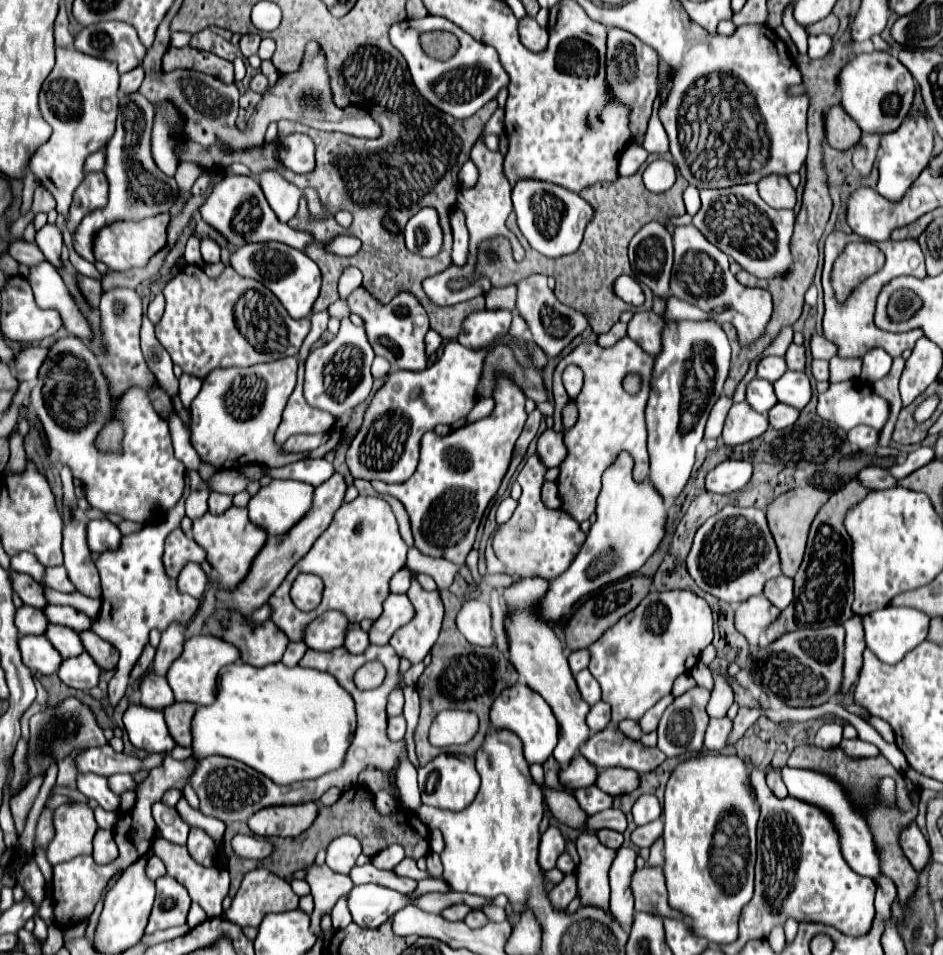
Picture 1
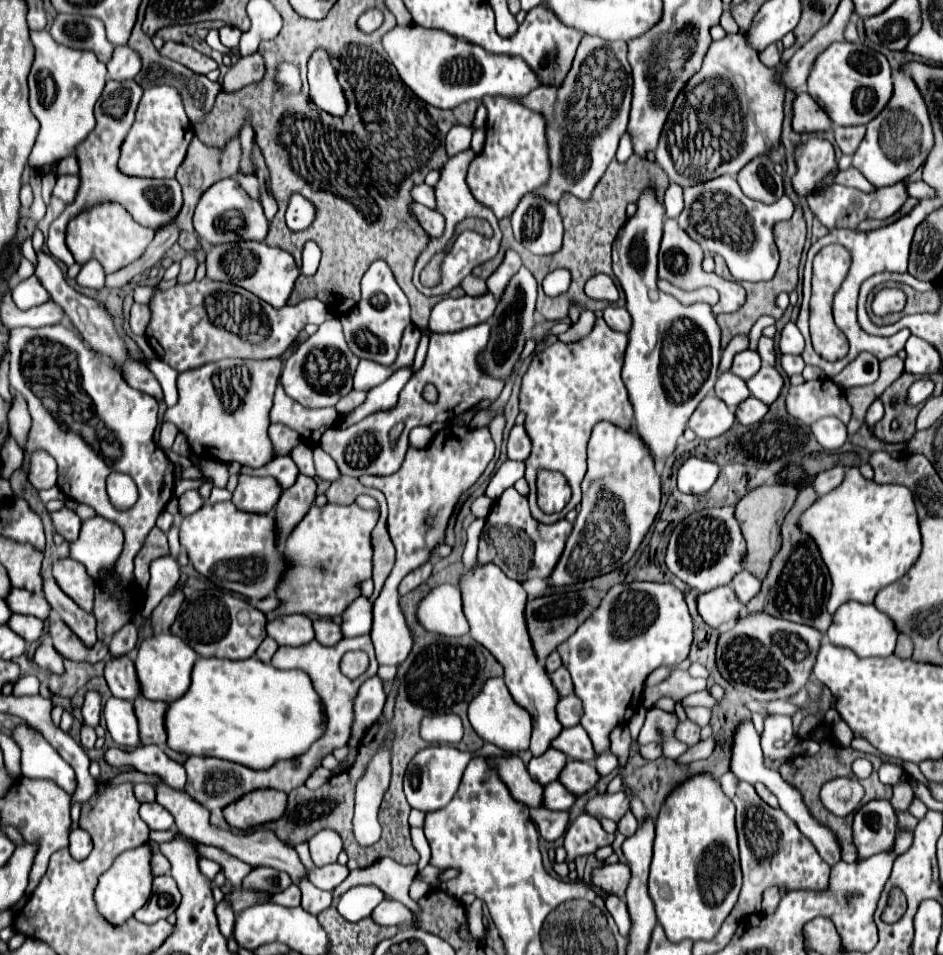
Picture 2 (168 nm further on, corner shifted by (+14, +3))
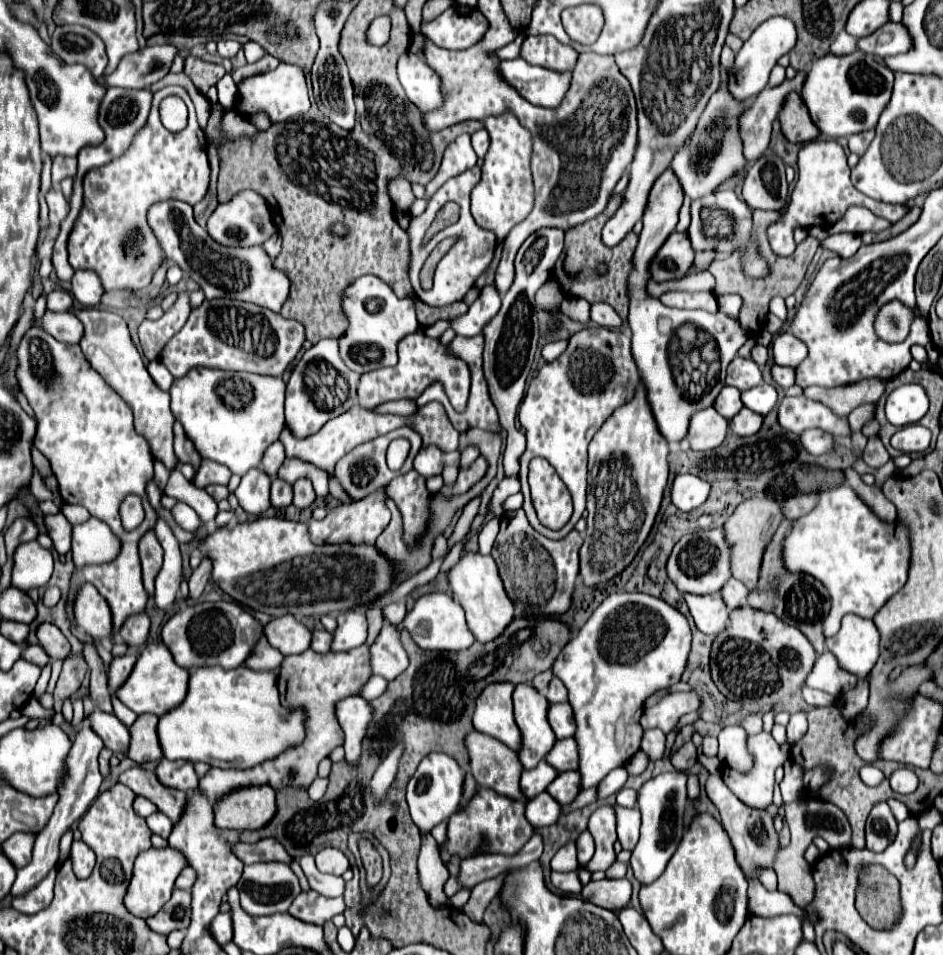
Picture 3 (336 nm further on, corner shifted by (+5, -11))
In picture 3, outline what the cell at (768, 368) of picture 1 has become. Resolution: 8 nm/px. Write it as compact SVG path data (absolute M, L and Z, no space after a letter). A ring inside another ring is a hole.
M737 356L731 362L731 366L727 368L727 384L729 386L735 386L739 390L749 390L753 386L759 386L761 382L763 382L761 368L753 360L745 360L745 358Z

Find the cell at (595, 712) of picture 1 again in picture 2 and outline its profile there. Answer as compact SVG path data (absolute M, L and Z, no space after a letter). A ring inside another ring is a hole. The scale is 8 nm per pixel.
M574 694L560 696L558 704L556 704L556 714L558 714L558 722L564 728L576 726L578 720L582 718L582 702Z

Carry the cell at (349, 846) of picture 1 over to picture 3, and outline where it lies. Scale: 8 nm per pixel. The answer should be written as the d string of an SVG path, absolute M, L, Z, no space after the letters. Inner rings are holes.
M323 848L317 856L315 856L315 862L317 862L317 868L325 874L335 874L335 876L341 876L347 868L349 868L349 860L347 856L337 850L337 848Z

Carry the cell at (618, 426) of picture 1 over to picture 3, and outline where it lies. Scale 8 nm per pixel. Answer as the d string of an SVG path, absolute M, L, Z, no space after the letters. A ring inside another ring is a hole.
M587 326L569 338L567 350L555 360L537 372L531 380L523 402L519 404L519 422L525 428L527 436L527 450L521 456L521 492L525 496L523 510L531 522L531 526L553 540L565 538L581 518L585 510L585 492L587 492L587 446L593 440L595 432L603 426L603 422L621 406L631 402L639 386L639 372L635 360L631 356L631 332L627 328L607 330L601 326ZM573 378L599 378L599 392L581 392ZM531 458L545 458L557 470L559 478L567 484L571 492L572 502L575 504L569 522L559 530L547 530L541 526L533 502L531 490L527 482L529 462Z

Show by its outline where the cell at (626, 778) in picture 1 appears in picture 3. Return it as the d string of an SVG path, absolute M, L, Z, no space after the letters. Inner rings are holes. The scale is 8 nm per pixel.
M561 772L547 792L563 806L569 806L577 796L579 796L579 772Z

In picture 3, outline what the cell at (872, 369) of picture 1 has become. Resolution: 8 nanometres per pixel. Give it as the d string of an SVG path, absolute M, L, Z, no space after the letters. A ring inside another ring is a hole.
M869 378L863 382L855 382L851 386L839 386L839 388L811 386L811 388L805 388L805 396L823 402L837 416L849 416L853 408L865 402L877 402L885 392L885 384L887 382L879 382L879 378Z

